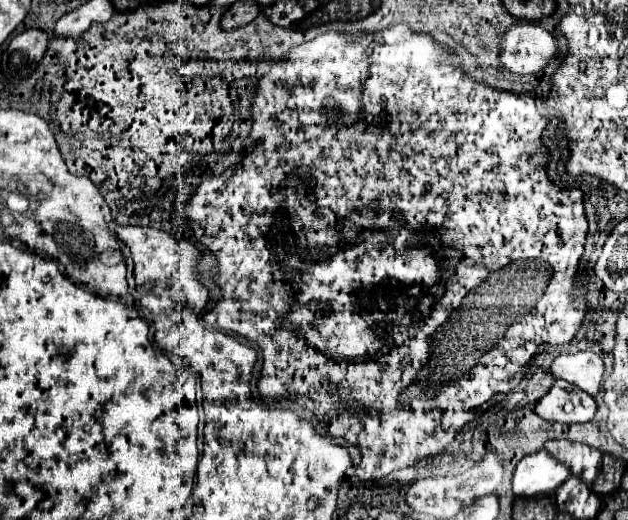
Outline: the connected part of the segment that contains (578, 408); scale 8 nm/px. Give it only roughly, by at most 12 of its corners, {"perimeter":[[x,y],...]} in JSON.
{"perimeter":[[555,381],[535,411],[547,421],[585,423],[597,403]]}

